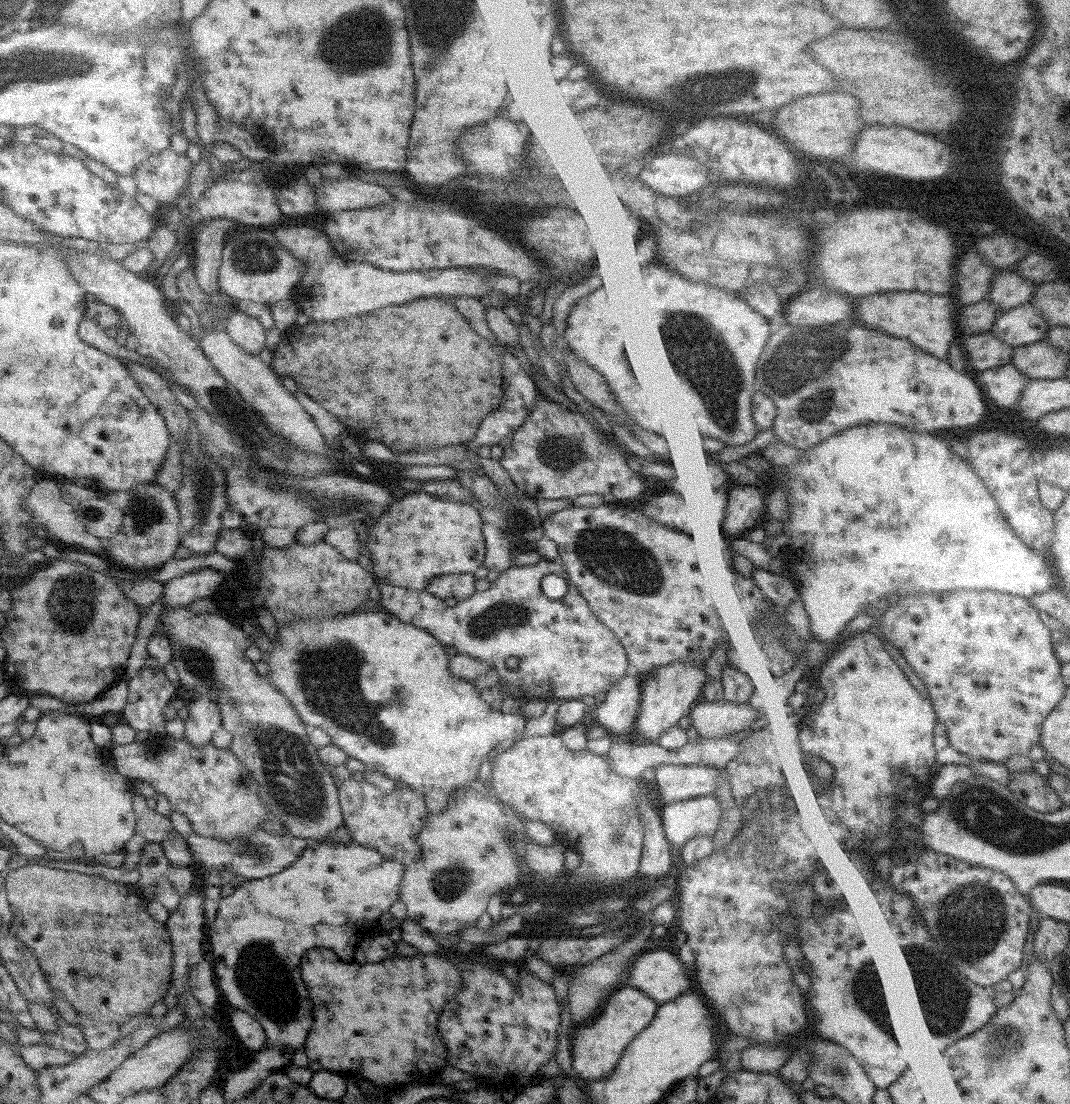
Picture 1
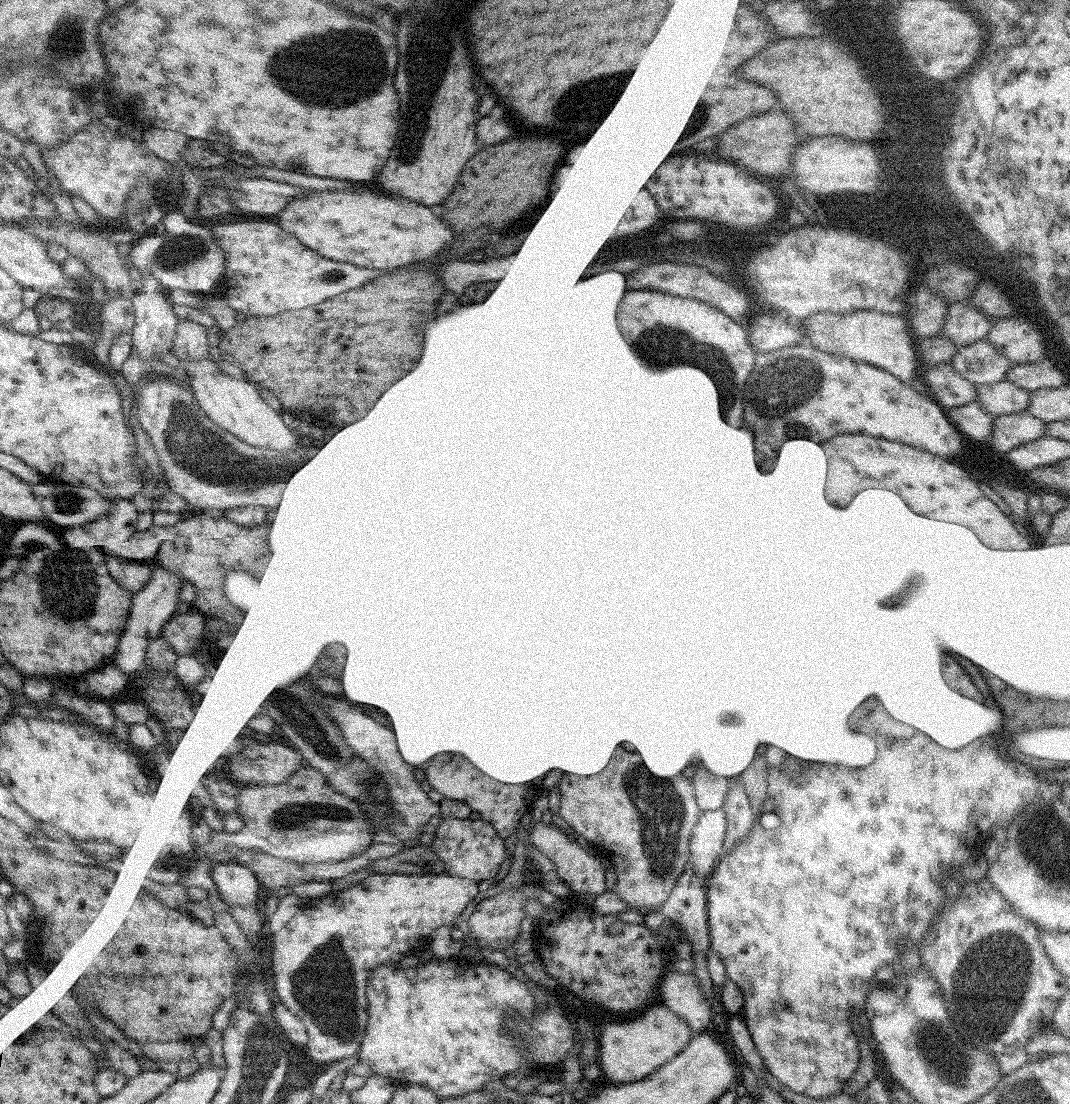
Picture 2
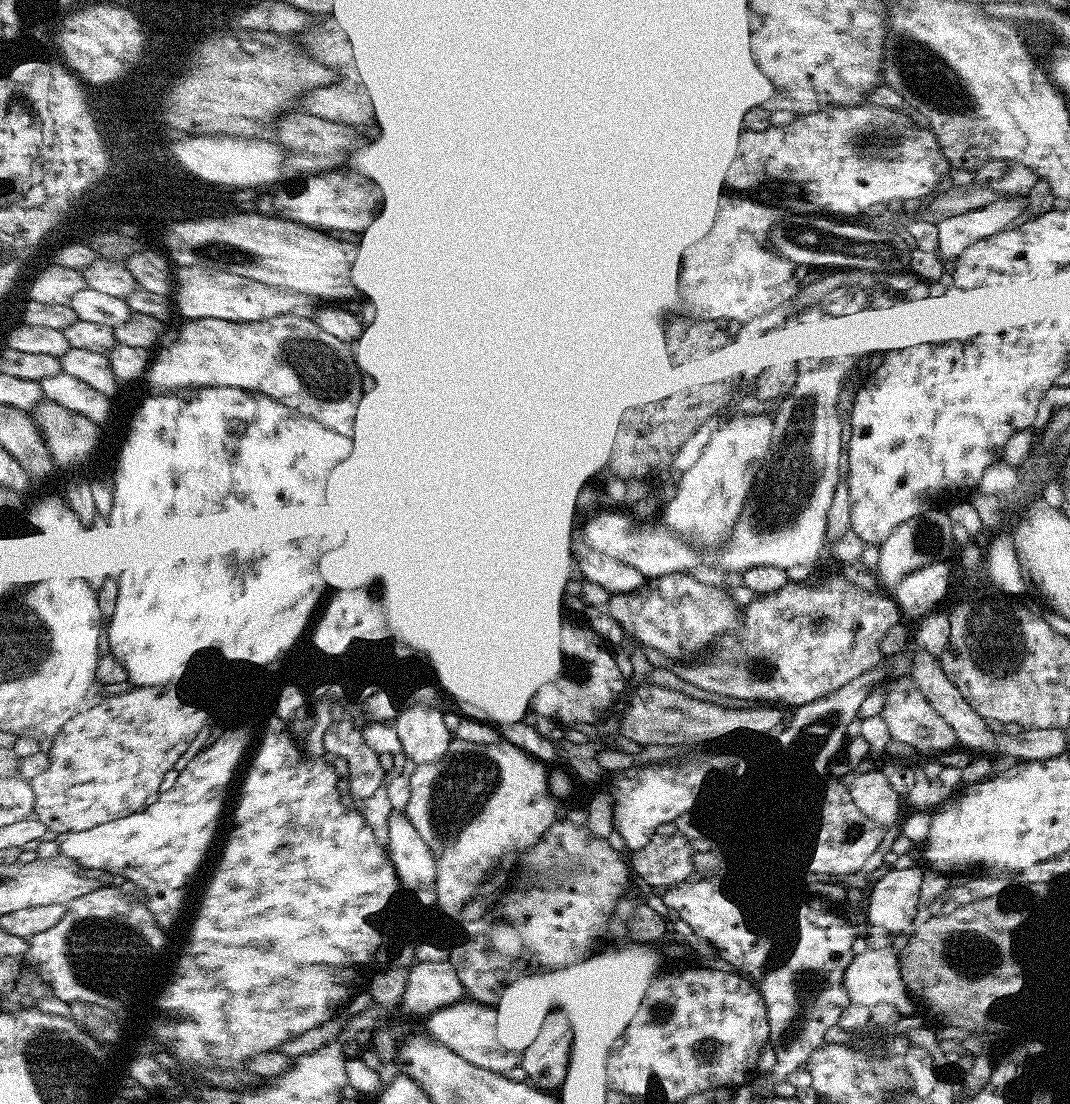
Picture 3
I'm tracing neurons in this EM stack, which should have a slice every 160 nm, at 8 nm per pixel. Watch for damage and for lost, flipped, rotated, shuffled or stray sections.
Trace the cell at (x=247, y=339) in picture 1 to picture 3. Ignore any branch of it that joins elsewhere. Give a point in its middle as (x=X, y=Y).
(x=777, y=379)

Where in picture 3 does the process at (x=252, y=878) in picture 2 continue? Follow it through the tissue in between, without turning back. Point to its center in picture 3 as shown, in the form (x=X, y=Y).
(x=893, y=898)

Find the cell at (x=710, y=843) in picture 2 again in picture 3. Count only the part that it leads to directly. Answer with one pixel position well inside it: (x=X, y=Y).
(x=412, y=863)

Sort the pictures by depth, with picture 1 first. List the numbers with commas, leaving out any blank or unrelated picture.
1, 2, 3

